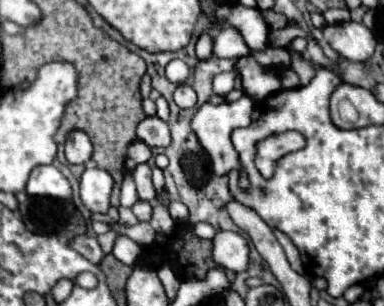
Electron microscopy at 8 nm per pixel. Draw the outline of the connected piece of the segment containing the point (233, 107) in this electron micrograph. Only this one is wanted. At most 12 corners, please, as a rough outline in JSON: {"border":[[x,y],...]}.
{"border":[[253,102],[203,104],[191,128],[215,174],[239,168],[231,132],[249,126]]}

